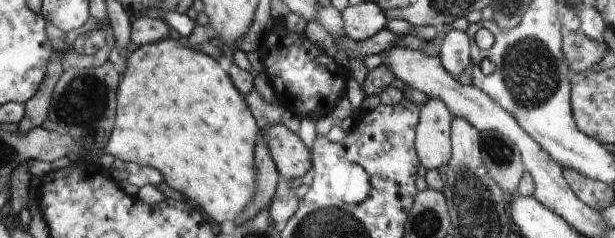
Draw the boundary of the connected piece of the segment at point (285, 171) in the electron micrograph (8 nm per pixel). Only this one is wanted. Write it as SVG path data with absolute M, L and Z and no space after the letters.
M268 125L261 133L282 179L304 176L313 167L310 166L310 152L306 146L285 125Z

